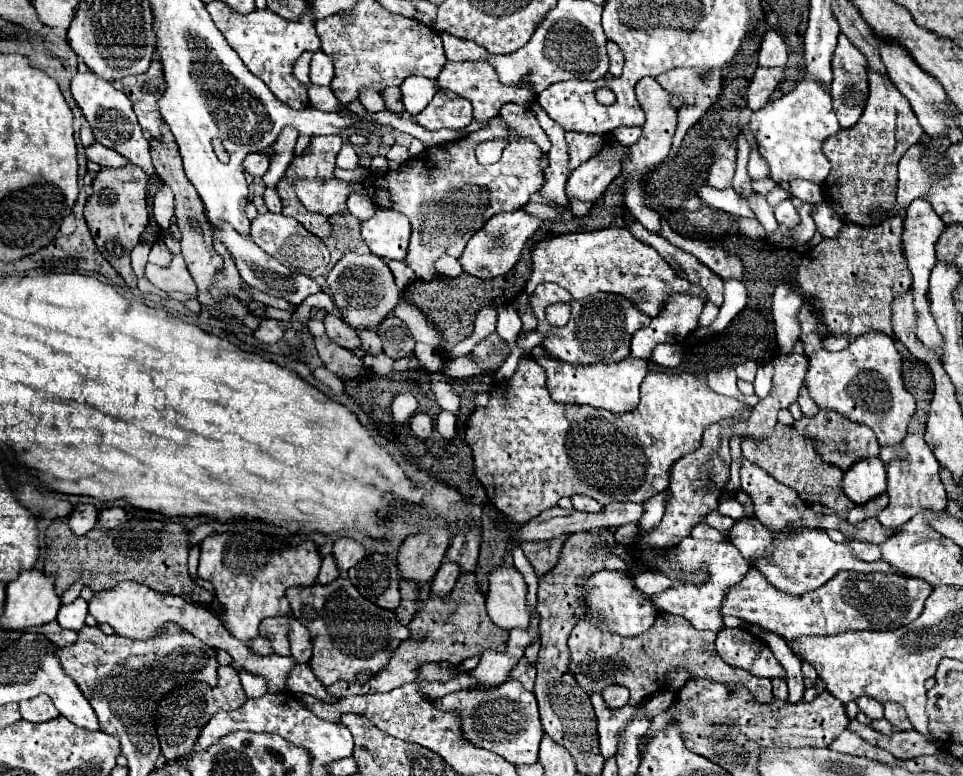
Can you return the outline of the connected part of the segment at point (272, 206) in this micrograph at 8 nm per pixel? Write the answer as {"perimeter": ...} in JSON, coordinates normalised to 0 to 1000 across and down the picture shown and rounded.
{"perimeter":[[[277,242],[275,250],[273,250],[273,258],[275,258],[279,273],[292,273],[292,258],[290,258],[290,253],[288,253],[287,244]]]}

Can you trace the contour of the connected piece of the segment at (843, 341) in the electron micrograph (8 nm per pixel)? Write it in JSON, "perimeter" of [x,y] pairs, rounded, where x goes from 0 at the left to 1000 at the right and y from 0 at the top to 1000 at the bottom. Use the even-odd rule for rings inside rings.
{"perimeter":[[[871,430],[871,433],[859,433],[859,436],[855,438],[855,446],[857,446],[859,451],[875,451],[875,448],[882,446],[882,441],[884,441],[882,430]]]}

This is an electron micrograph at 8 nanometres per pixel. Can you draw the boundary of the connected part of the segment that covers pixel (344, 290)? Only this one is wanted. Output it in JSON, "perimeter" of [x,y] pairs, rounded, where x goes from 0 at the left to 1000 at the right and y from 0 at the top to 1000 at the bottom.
{"perimeter":[[[360,325],[340,353],[340,374],[344,376],[344,384],[354,402],[354,410],[367,425],[387,423],[396,418],[396,412],[402,410],[414,392],[414,374],[410,369],[408,353],[404,343],[389,327]]]}

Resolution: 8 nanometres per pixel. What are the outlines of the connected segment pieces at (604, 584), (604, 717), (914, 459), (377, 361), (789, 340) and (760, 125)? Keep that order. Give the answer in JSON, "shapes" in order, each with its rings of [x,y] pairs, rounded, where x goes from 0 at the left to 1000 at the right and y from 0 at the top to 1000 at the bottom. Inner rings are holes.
{"shapes":[[[[634,735],[620,737],[610,747],[607,760],[610,760],[610,765],[607,765],[610,786],[626,791],[626,802],[622,804],[624,812],[634,812],[645,820],[661,820],[661,817],[674,812],[676,804],[680,802],[680,781],[674,768],[666,765],[657,755],[655,740],[639,740]]],[[[614,894],[616,915],[620,923],[622,933],[622,959],[624,959],[624,972],[626,977],[634,977],[641,969],[641,948],[645,938],[657,925],[659,912],[649,910],[647,915],[634,915],[622,894]]],[[[942,559],[940,567],[936,570],[938,577],[942,580],[942,593],[925,595],[921,601],[921,637],[923,637],[923,649],[913,662],[913,673],[921,680],[934,680],[938,678],[944,668],[948,668],[956,657],[971,657],[979,660],[983,652],[983,637],[975,616],[975,595],[969,588],[969,582],[963,577],[961,567],[950,559]]],[[[379,456],[377,466],[379,466],[379,472],[381,472],[383,477],[387,477],[387,479],[394,482],[394,485],[402,485],[402,482],[406,479],[406,474],[408,474],[408,464],[402,461],[400,456],[389,456],[389,459]]],[[[809,369],[807,379],[803,381],[803,410],[807,423],[807,443],[811,454],[819,456],[826,441],[830,438],[832,423],[828,415],[828,402],[834,392],[834,384],[828,374],[819,369]]],[[[834,101],[828,116],[805,129],[805,139],[792,139],[782,144],[780,168],[788,188],[790,201],[801,214],[801,232],[805,237],[821,235],[826,229],[836,229],[853,238],[859,229],[863,211],[853,196],[855,183],[871,170],[871,157],[863,137],[861,116],[855,116],[846,101]]]]}

